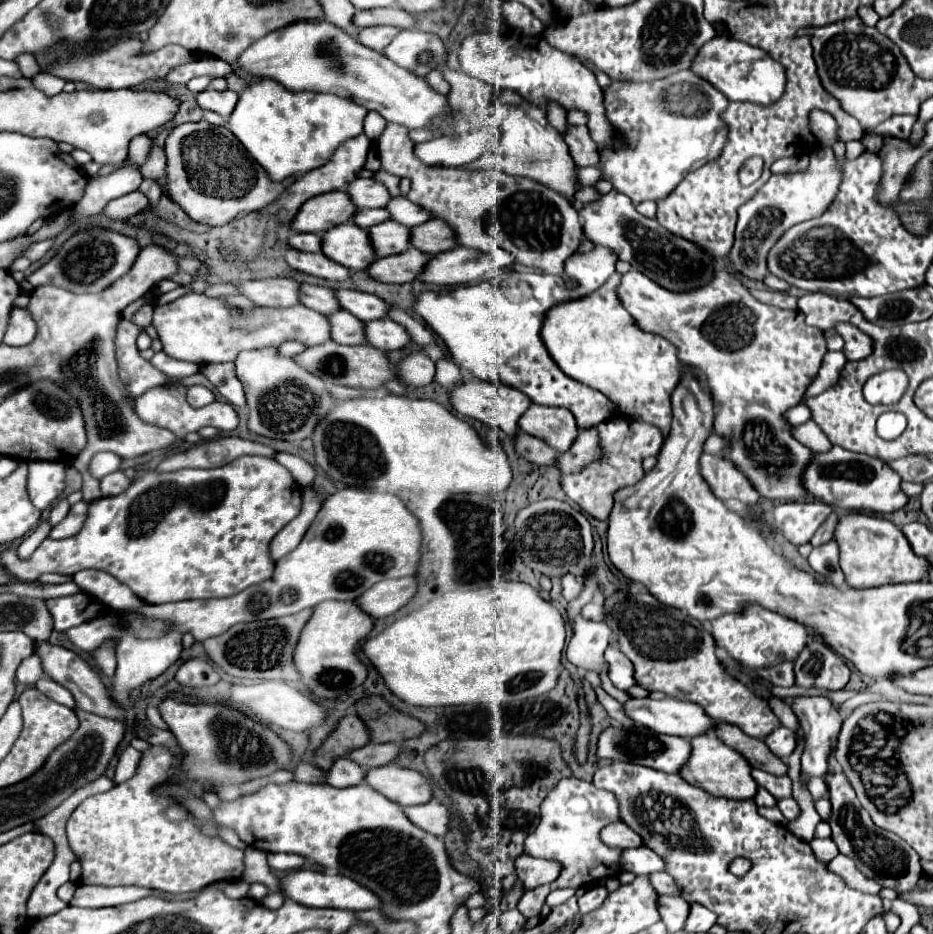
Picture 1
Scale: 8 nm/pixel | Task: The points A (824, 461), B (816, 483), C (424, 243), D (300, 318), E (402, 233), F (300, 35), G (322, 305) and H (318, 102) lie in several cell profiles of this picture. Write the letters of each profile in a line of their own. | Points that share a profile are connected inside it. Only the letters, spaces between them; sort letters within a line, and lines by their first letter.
A B
C
D
E
F
G
H

